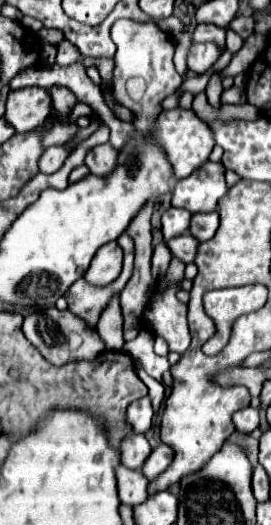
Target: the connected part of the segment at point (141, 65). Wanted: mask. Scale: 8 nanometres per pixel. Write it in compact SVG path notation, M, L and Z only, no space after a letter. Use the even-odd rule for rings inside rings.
M121 19L113 23L111 27L111 39L117 45L115 53L115 71L113 71L113 89L117 95L117 101L135 111L135 127L139 131L149 131L153 127L153 119L159 115L161 107L159 103L171 95L181 85L181 75L177 73L173 65L173 39L163 33L153 21L149 23L137 23L133 19ZM141 77L145 81L145 93L139 101L133 101L127 93L127 79Z

